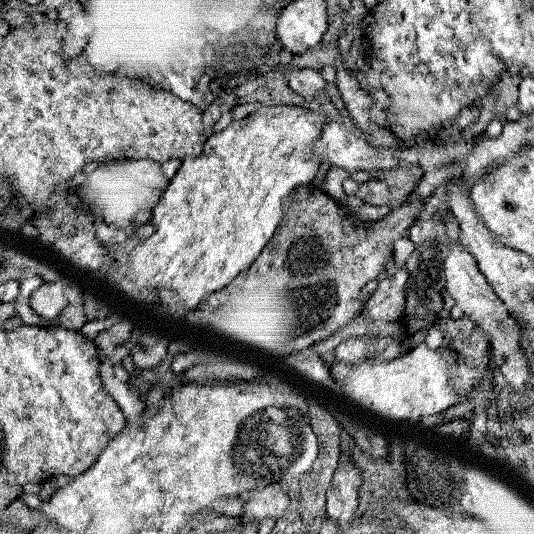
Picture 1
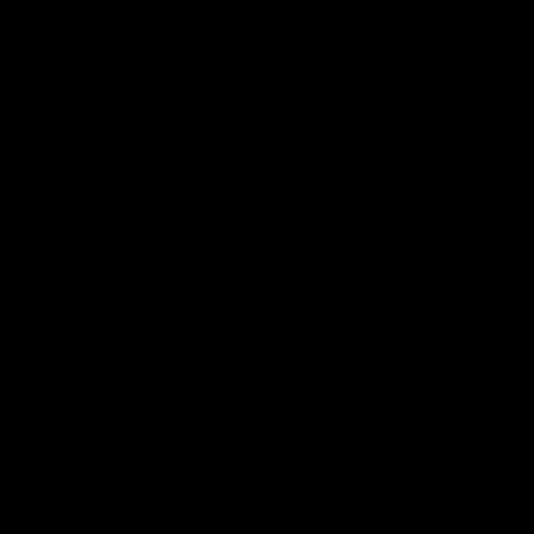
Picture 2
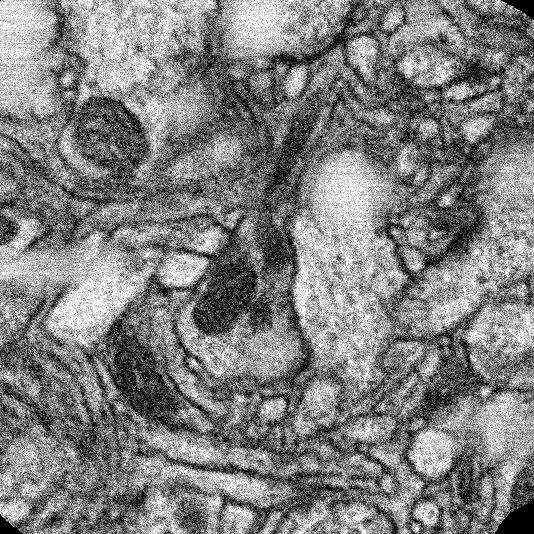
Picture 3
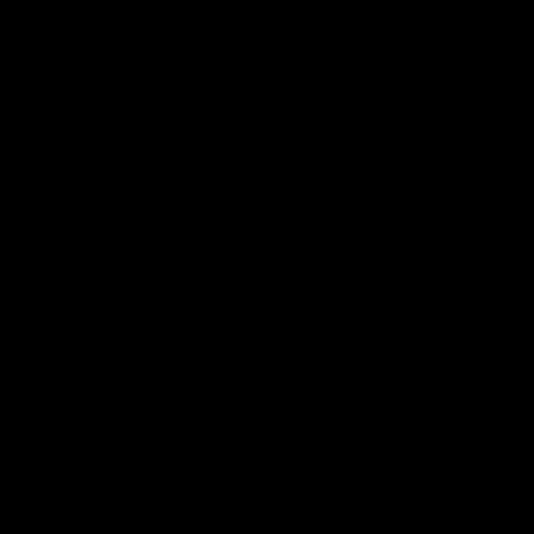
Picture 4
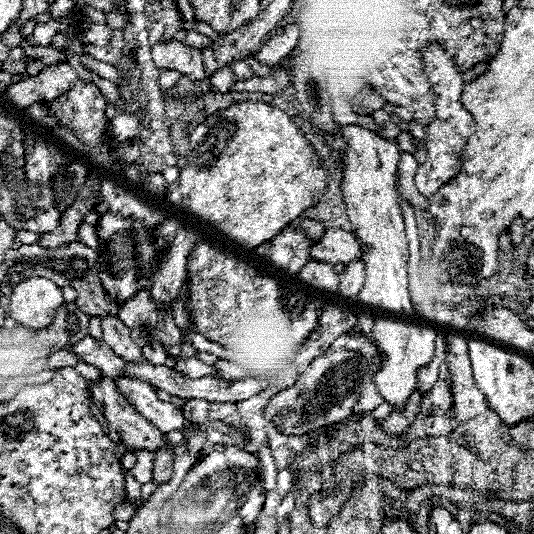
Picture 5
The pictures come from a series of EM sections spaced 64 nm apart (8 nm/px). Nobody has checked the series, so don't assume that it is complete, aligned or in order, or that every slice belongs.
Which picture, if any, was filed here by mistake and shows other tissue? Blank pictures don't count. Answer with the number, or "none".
none

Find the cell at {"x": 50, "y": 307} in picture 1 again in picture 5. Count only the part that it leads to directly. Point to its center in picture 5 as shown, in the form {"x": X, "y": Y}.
{"x": 279, "y": 46}

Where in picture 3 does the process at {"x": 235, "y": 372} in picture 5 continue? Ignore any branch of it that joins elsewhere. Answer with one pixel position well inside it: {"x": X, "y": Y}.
{"x": 230, "y": 421}

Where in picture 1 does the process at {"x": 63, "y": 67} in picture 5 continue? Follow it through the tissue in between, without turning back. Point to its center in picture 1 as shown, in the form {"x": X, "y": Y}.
{"x": 80, "y": 27}

